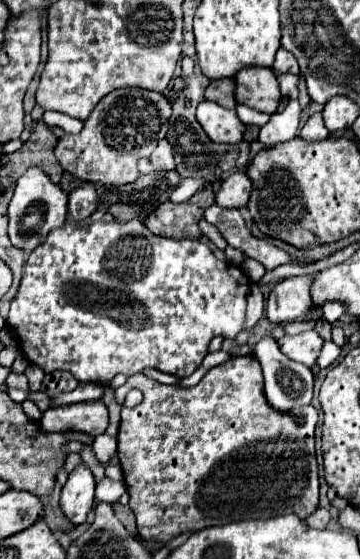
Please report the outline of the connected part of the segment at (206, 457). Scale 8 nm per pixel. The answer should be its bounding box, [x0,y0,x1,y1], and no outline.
[115,356,319,542]

